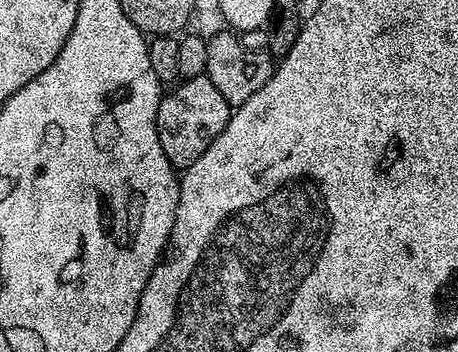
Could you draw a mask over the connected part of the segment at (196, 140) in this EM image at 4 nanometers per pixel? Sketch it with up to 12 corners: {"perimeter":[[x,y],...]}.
{"perimeter":[[206,75],[161,96],[156,126],[173,169],[222,135],[230,107]]}

